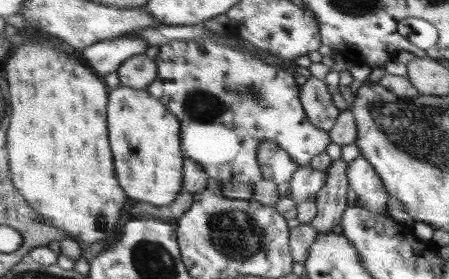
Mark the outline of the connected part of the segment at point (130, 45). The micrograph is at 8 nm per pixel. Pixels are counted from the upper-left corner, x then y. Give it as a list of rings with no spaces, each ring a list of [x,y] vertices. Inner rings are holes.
[[[125,35],[123,38],[99,40],[81,53],[89,65],[102,76],[116,71],[129,57],[145,54],[150,45],[145,38]]]

